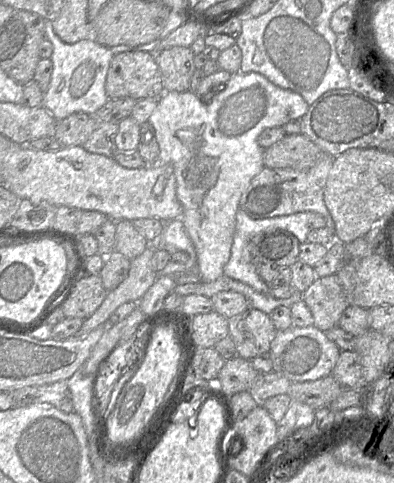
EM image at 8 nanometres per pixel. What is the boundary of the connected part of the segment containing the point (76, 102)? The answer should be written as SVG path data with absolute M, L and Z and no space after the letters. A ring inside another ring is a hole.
M45 20L44 35L53 46L51 62L53 71L50 85L44 93L43 104L56 120L76 112L95 114L109 100L106 93L106 76L114 58L110 48L93 39L83 39L73 44L63 42L55 33L51 21Z

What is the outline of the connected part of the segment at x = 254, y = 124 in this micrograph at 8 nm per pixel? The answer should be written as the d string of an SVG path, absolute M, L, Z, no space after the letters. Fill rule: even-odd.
M239 72L236 74L232 74L232 77L227 82L225 87L218 90L218 92L213 95L211 99L202 99L202 97L197 95L194 91L164 92L164 94L158 98L158 104L147 122L149 122L153 126L156 139L159 143L159 163L170 165L174 170L174 175L176 179L176 194L179 202L183 207L181 220L195 248L196 272L201 277L201 281L212 282L224 275L224 267L229 261L231 255L231 247L236 226L236 215L240 209L241 196L250 185L252 179L265 168L265 149L263 149L258 144L258 137L266 129L273 127L283 127L291 120L301 119L307 113L308 108L309 105L300 94L287 89L283 89L270 82L263 75L255 72L245 74Z

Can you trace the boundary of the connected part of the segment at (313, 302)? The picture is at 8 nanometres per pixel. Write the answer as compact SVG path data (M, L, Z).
M336 275L317 277L302 292L302 301L313 315L314 326L323 332L338 326L342 313L350 306Z

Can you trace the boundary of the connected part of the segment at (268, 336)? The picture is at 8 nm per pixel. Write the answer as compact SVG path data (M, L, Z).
M251 307L228 319L228 328L238 356L246 360L268 354L277 332L269 314Z

